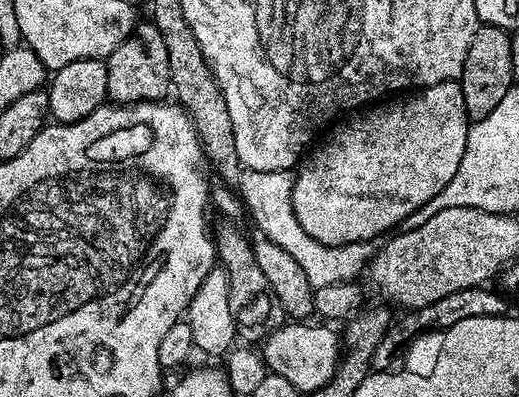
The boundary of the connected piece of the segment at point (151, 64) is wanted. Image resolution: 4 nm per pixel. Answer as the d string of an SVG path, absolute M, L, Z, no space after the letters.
M138 21L127 40L123 40L123 44L111 52L105 67L107 92L114 103L160 102L166 97L165 93L170 93L167 44L163 44L163 36L159 36L159 28L152 21Z

